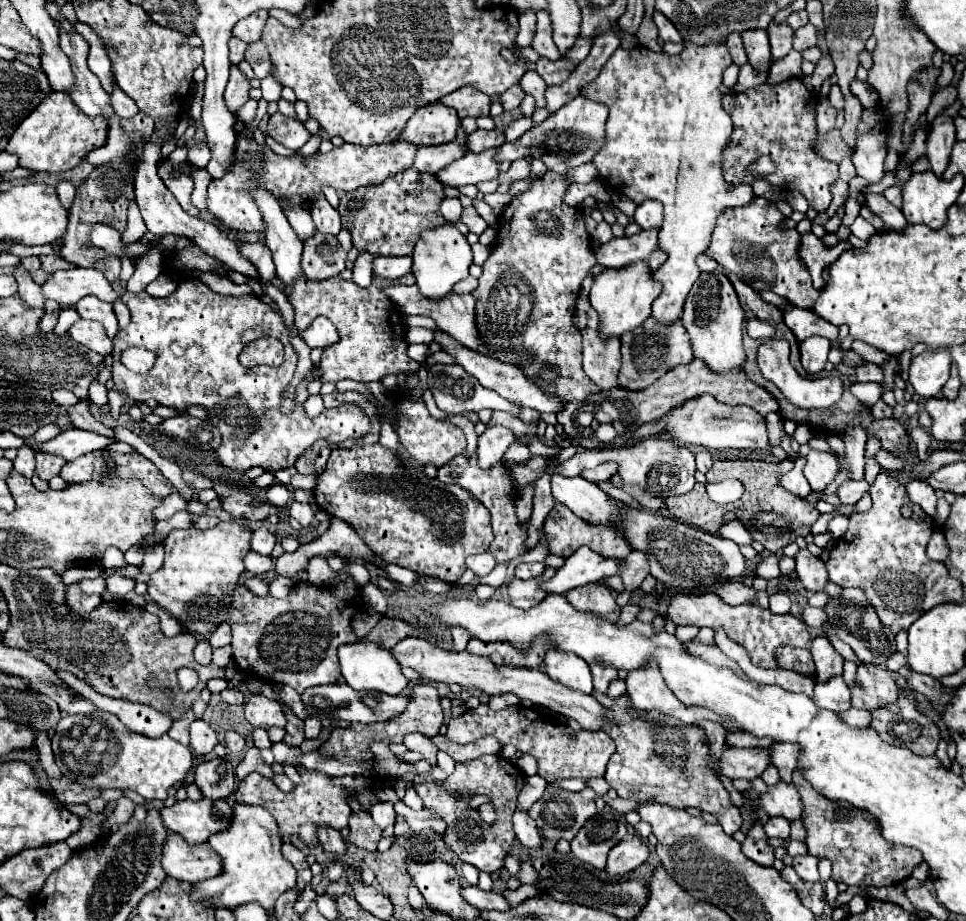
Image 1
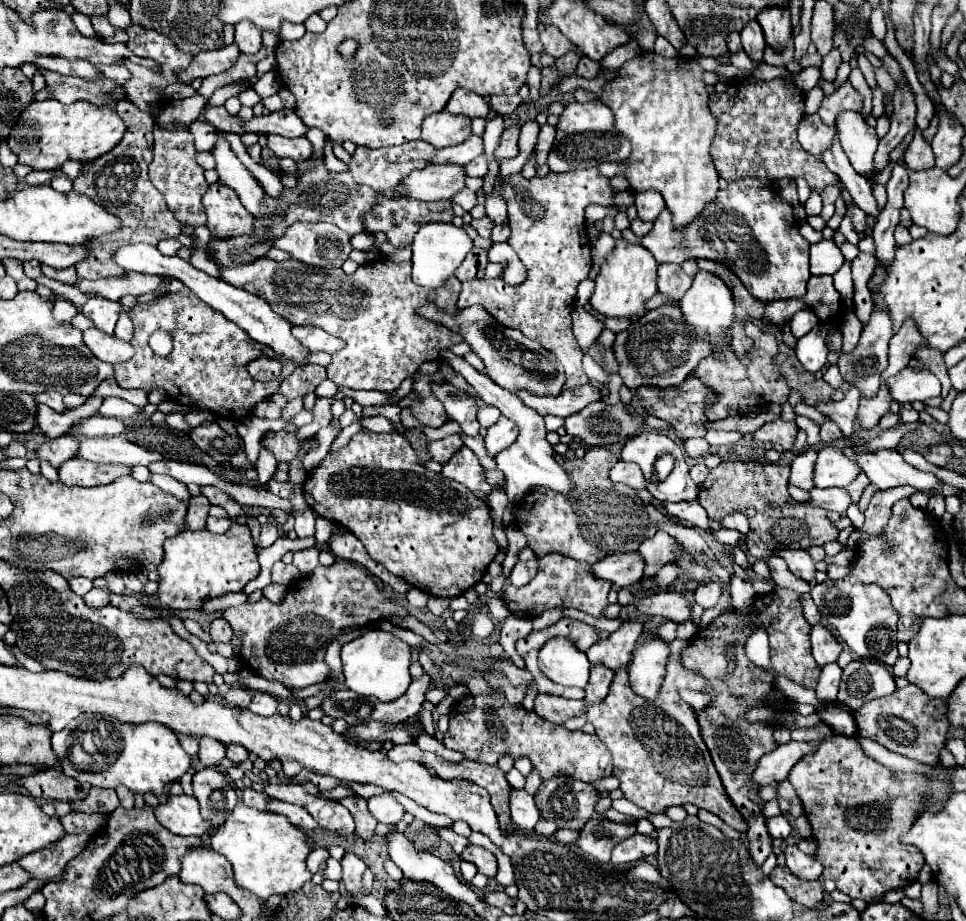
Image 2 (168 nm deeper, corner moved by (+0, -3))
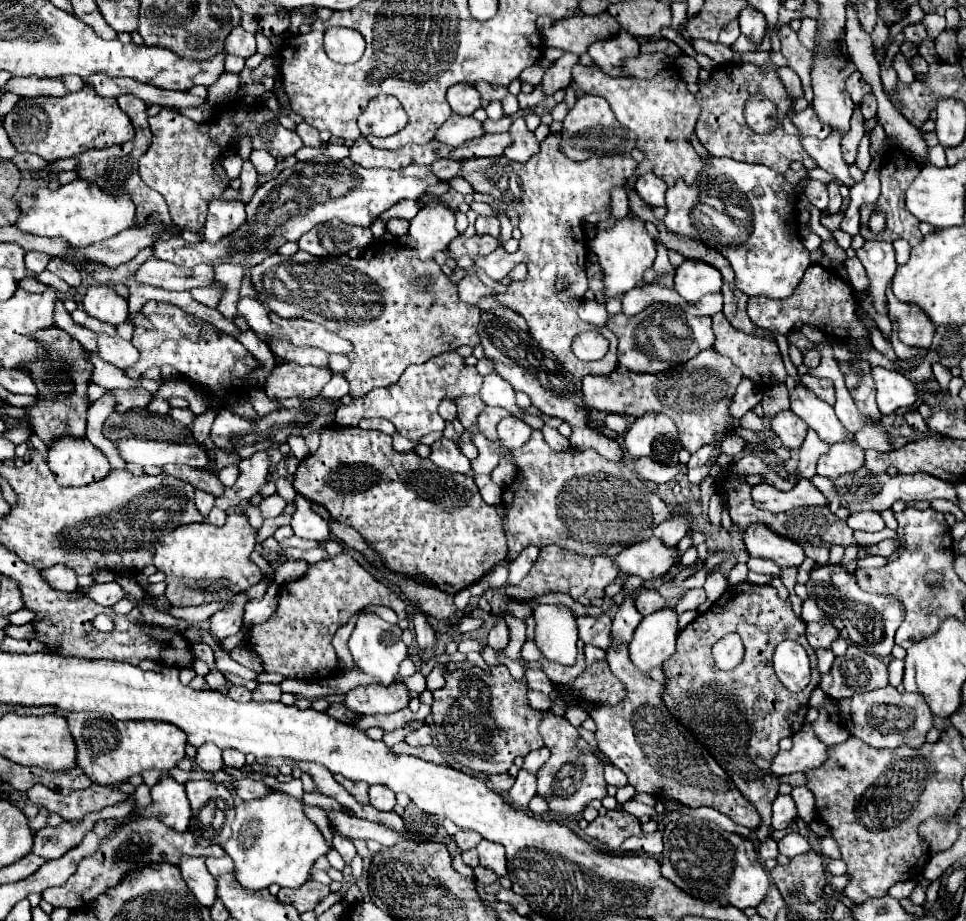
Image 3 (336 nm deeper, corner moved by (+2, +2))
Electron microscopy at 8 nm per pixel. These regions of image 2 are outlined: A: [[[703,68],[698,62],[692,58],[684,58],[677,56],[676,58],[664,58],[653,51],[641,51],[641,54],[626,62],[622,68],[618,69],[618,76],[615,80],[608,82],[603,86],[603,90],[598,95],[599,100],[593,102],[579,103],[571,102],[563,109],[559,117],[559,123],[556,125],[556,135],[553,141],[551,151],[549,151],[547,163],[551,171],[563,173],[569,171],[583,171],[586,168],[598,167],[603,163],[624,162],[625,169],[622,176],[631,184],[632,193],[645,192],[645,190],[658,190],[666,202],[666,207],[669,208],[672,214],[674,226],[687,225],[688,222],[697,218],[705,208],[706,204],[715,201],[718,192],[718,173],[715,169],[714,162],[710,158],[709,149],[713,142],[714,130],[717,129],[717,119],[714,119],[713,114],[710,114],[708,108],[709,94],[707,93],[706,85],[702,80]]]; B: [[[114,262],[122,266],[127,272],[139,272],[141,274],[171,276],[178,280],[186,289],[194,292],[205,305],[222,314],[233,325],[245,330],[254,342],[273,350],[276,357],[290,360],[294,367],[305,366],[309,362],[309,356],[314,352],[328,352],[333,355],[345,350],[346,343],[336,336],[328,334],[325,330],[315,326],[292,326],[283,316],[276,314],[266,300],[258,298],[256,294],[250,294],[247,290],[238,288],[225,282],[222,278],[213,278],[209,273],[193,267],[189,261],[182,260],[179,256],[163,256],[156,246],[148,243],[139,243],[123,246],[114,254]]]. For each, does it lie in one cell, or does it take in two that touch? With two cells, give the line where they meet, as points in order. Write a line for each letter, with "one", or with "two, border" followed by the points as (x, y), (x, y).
A: two, border (598, 100), (610, 109), (614, 116), (614, 127), (631, 146), (628, 158), (624, 162)
B: two, border (292, 326), (291, 332), (311, 352)

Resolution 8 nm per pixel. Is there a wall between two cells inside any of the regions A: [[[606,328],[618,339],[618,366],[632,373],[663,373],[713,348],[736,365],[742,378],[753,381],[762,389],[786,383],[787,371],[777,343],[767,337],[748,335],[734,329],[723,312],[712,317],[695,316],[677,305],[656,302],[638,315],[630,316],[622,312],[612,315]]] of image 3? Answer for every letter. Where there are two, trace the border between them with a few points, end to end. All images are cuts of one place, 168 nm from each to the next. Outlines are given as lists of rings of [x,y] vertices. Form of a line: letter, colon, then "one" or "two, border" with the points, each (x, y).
A: two, border (712, 317), (711, 327), (714, 335), (712, 347)

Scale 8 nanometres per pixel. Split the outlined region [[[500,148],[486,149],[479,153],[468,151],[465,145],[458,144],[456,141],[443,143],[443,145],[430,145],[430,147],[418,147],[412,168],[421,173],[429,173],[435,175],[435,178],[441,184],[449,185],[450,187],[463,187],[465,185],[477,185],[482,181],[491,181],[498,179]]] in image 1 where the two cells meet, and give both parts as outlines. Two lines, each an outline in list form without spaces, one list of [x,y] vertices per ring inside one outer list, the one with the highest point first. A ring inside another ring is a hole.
[[[456,141],[443,143],[443,145],[418,147],[412,168],[421,173],[437,175],[441,169],[457,161],[467,151],[468,148],[465,145],[458,144]]]
[[[500,148],[486,149],[479,153],[467,151],[457,161],[441,169],[435,178],[441,184],[455,188],[498,179],[501,167],[499,154]]]

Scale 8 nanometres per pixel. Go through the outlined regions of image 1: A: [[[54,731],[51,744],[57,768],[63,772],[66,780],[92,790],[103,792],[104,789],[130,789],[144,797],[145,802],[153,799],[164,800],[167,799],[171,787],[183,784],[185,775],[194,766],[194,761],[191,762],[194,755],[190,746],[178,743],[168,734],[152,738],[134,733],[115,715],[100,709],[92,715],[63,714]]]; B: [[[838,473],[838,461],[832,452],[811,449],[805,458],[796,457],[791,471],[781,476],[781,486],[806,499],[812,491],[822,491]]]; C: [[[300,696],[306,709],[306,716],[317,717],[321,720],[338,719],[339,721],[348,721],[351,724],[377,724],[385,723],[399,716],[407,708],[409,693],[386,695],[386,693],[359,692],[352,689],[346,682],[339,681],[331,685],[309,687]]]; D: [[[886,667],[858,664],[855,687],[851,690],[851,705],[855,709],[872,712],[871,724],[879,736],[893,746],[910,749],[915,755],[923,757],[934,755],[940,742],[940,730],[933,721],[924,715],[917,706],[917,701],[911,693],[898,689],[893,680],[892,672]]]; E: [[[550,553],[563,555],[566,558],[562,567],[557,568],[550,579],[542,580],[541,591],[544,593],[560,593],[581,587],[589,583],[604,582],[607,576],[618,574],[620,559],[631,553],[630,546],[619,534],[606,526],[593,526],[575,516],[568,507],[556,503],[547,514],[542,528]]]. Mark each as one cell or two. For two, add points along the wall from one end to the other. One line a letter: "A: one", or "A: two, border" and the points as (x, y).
A: one
B: two, border (805, 458), (803, 473), (812, 490)
C: one
D: two, border (900, 692), (894, 702), (876, 708), (872, 712)
E: two, border (566, 558), (579, 546), (586, 545), (603, 556), (619, 559)

